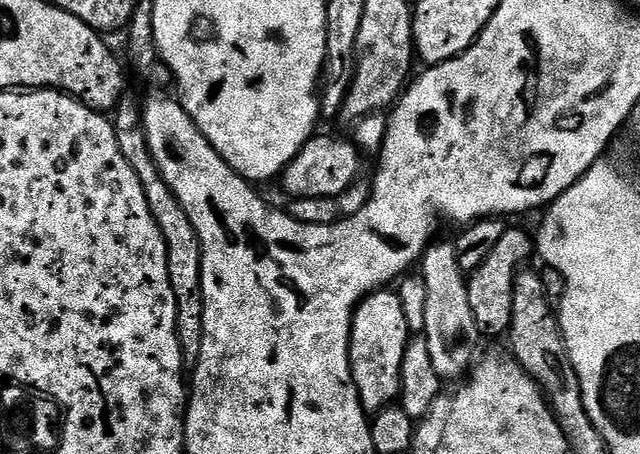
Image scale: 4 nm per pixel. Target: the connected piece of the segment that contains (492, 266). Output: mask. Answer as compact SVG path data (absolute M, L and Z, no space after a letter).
M506 228L503 239L491 250L491 255L483 259L478 269L468 274L471 311L475 314L475 323L486 338L508 334L511 315L511 303L515 299L515 279L526 268L525 260L535 253L535 241L521 229Z

